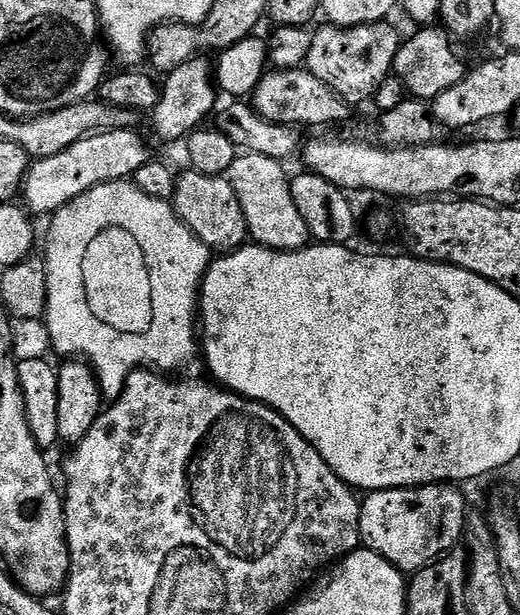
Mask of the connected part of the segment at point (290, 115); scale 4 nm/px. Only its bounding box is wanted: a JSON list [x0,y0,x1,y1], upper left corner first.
[250,67,354,125]

